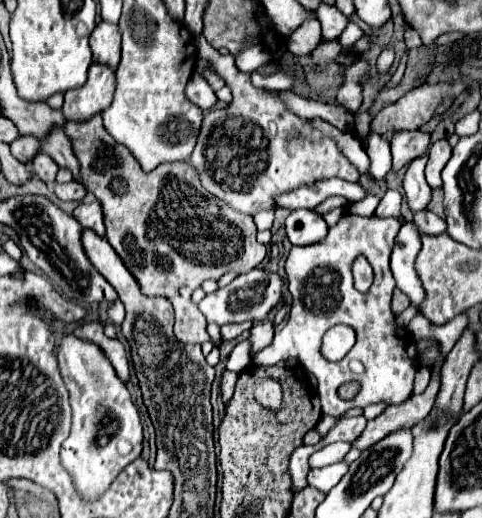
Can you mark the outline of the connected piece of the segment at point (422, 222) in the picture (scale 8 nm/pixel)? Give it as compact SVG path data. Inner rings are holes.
M421 211L421 213L415 213L415 225L417 229L423 233L423 235L429 235L429 237L437 237L441 233L445 233L445 221L439 219L435 213L431 211Z

